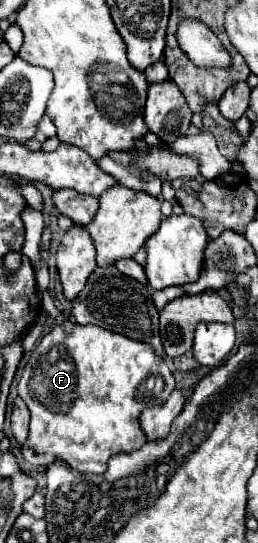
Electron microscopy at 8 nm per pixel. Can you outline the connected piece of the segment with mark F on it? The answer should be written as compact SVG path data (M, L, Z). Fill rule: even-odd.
M64 321L42 337L18 383L18 395L32 415L30 435L20 447L22 457L36 467L46 467L52 461L62 459L80 473L104 473L112 455L130 453L146 443L146 435L140 427L140 413L164 403L174 387L174 375L150 345L112 333L104 327Z

